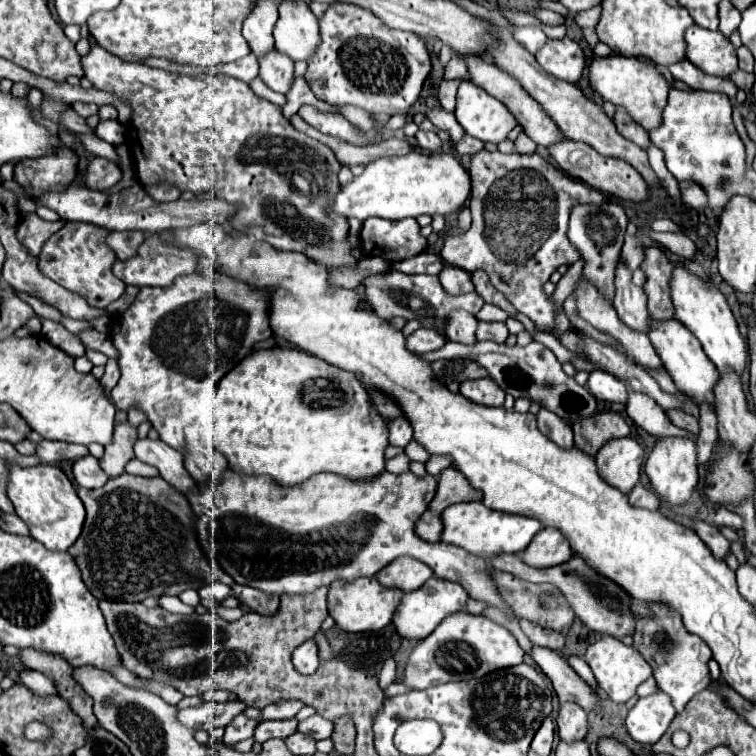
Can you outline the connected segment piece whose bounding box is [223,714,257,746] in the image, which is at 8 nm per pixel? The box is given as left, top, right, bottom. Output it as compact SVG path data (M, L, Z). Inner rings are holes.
M239 714L239 716L225 728L223 742L225 742L227 746L231 746L231 744L237 744L237 742L245 740L247 736L253 736L255 724L257 724L257 722L253 722L253 720L249 720L247 716Z

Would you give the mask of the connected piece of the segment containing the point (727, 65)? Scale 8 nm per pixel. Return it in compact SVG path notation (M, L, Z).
M697 24L685 32L687 60L711 76L729 78L737 68L737 52L721 32L709 32Z

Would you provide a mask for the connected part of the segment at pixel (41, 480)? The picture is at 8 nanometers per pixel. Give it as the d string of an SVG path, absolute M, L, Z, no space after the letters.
M15 462L9 464L7 498L13 502L19 518L29 526L31 538L41 542L47 550L65 552L79 538L86 511L79 500L75 486L65 476L65 472L53 464L39 464L23 468Z

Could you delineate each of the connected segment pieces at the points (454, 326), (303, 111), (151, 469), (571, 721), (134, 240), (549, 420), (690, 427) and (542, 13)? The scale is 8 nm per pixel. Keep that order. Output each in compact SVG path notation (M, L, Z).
M455 310L455 314L451 314L451 322L447 322L447 338L463 344L475 344L475 328L477 318L473 314L467 314L465 310Z
M301 106L297 112L303 120L307 120L313 128L317 128L323 134L329 136L337 136L345 142L351 142L355 146L363 146L365 144L365 136L363 132L359 132L347 118L343 118L341 114L333 114L333 112L319 112L315 106Z
M129 460L129 464L125 466L125 472L127 474L133 474L133 476L143 476L143 478L151 478L151 476L159 476L159 470L155 466L149 466L141 460Z
M573 702L561 704L559 716L557 716L557 728L559 728L559 736L563 742L583 740L589 728L587 712Z
M111 232L107 244L115 250L119 260L129 260L137 254L139 246L145 240L145 232Z
M541 408L537 414L537 426L539 430L551 438L555 444L563 446L563 448L571 448L573 446L573 432L571 426L565 424L559 416L551 414L547 408Z
M671 410L671 412L667 412L667 416L671 418L671 422L673 422L675 426L679 426L679 428L683 428L683 430L699 436L699 430L701 430L701 428L699 428L699 422L697 422L695 416L691 416L691 414L683 412L683 410Z
M537 10L537 12L533 12L533 16L537 16L547 26L559 26L565 22L565 18L553 10Z

